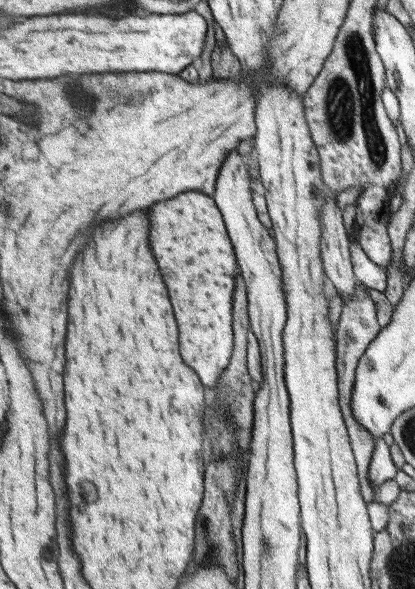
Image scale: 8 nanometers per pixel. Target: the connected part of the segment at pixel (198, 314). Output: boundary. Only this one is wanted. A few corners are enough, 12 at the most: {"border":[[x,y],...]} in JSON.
{"border":[[212,198],[160,200],[154,256],[182,360],[228,365],[234,254]]}

